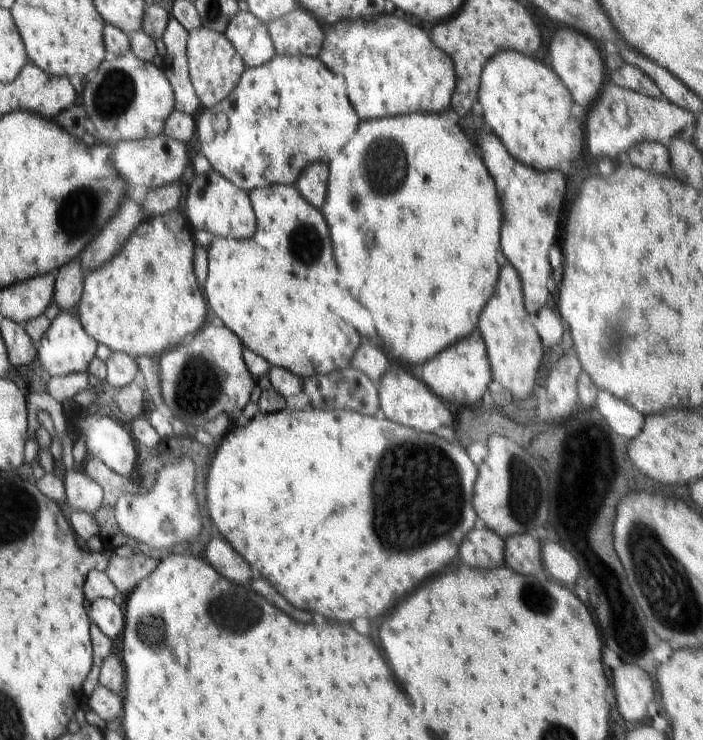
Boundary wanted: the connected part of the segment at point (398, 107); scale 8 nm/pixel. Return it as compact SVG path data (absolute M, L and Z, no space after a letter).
M388 14L376 20L342 19L324 31L318 60L348 82L348 96L362 120L390 114L442 114L451 106L456 88L452 58L438 50L430 36L408 20Z

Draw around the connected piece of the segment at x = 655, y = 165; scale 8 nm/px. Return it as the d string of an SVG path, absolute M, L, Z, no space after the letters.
M642 140L628 148L627 153L632 166L647 170L648 173L670 175L670 152L667 145Z

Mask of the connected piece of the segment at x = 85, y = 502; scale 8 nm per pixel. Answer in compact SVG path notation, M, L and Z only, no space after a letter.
M68 468L64 474L65 493L68 506L78 512L95 515L102 506L102 487L94 482L83 470Z

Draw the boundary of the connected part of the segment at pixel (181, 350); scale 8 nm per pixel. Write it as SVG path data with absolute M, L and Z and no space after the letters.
M206 322L195 335L157 357L160 392L172 416L200 429L209 420L226 414L235 425L256 385L244 362L242 349L241 340L223 324Z

